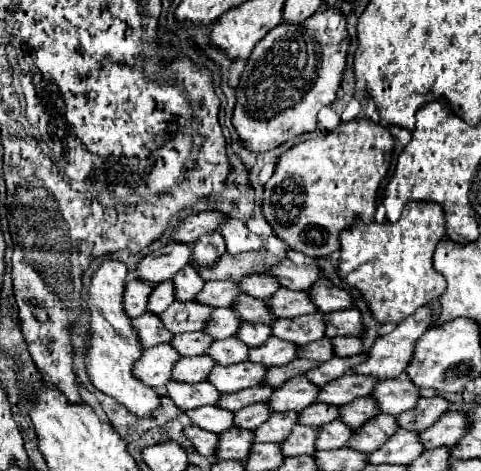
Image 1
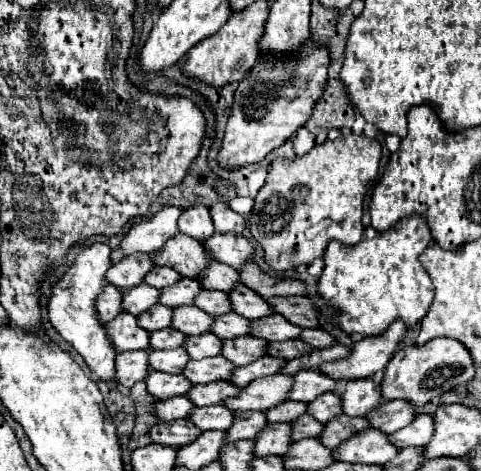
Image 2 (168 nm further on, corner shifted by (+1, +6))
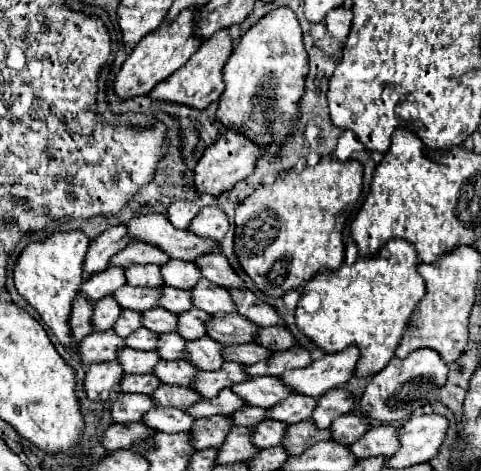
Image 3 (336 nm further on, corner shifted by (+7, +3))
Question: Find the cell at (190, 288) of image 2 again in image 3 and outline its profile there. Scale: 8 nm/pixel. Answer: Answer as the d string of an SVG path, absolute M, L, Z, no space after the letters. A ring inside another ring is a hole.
M126 284L124 288L120 288L120 292L114 292L112 296L118 300L118 304L122 304L122 308L146 312L158 306L162 298L162 286L160 288L134 288Z

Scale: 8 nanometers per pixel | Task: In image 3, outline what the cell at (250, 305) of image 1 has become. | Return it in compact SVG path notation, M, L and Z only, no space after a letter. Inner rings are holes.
M164 286L164 300L160 300L160 306L168 308L170 312L176 312L176 314L188 312L190 308L194 308L194 304L192 304L192 292Z

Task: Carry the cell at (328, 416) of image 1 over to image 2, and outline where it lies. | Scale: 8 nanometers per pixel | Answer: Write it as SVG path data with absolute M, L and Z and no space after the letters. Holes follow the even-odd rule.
M286 399L282 401L282 405L276 405L274 409L266 411L266 421L268 423L290 423L304 413L306 413L306 403Z

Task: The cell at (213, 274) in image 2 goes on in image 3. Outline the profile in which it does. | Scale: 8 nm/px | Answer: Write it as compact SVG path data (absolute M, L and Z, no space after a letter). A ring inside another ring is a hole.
M170 260L162 268L164 284L180 290L190 290L196 286L196 282L202 278L202 270L198 264L186 262L186 260Z

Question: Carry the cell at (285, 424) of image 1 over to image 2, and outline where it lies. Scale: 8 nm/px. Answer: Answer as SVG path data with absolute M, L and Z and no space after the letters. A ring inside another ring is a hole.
M246 411L234 415L234 425L226 431L226 443L234 443L238 439L254 439L258 431L266 425L266 417L262 411Z

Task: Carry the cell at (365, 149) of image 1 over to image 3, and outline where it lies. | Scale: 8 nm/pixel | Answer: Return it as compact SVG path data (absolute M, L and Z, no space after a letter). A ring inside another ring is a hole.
M356 160L340 162L318 162L316 166L306 166L300 174L288 170L282 178L276 178L274 184L262 186L252 192L236 208L236 236L234 250L240 260L240 266L254 280L256 288L268 296L282 296L290 288L298 288L302 280L310 280L322 268L336 270L344 262L344 240L342 230L358 204L362 194L364 166Z

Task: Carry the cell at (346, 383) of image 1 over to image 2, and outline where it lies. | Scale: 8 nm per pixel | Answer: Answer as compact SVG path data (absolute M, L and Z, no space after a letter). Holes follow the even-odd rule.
M306 371L306 373L296 373L294 375L294 389L290 389L290 399L292 401L302 401L310 403L316 397L320 397L326 391L334 389L334 381L326 377L320 371Z

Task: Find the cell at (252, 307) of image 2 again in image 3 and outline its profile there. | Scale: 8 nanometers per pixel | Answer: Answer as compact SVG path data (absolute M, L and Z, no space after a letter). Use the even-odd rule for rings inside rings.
M200 280L200 284L196 284L196 288L192 290L192 296L196 296L196 308L200 308L208 314L238 312L230 290L216 286L208 280Z

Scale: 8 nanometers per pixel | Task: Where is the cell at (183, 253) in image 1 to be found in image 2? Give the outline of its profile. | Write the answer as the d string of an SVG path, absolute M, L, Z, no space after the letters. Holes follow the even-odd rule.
M134 253L124 257L120 263L112 265L106 271L106 281L118 289L132 289L134 285L140 285L146 277L146 273L154 269L154 263L150 255L146 253Z

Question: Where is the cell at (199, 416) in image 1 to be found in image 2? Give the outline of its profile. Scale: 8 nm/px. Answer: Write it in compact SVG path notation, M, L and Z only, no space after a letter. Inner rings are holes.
M170 397L166 401L160 401L160 399L154 401L152 403L152 413L162 421L174 421L174 419L188 417L192 407L194 405L186 397Z

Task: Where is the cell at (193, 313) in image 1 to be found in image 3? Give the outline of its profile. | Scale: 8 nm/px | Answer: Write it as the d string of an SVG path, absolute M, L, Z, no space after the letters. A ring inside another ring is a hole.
M124 310L118 318L118 322L114 324L114 330L120 332L122 338L126 338L132 332L136 332L140 326L142 326L142 314L136 310Z

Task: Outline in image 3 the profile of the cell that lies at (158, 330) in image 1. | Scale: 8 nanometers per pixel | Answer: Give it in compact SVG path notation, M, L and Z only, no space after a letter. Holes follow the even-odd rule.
M112 328L104 332L92 332L80 342L80 360L82 364L108 362L118 358L118 350L126 348L124 338L120 338Z

